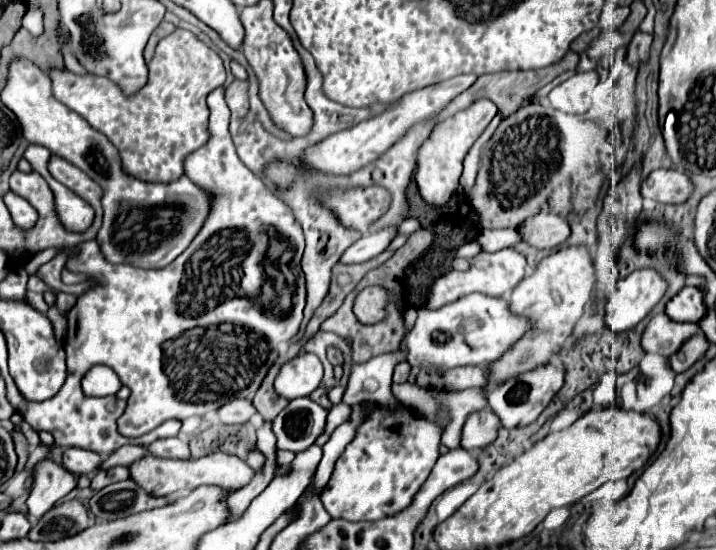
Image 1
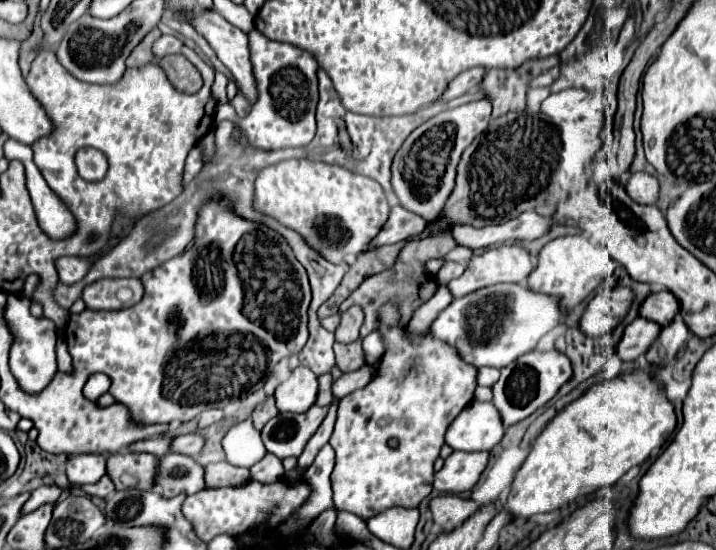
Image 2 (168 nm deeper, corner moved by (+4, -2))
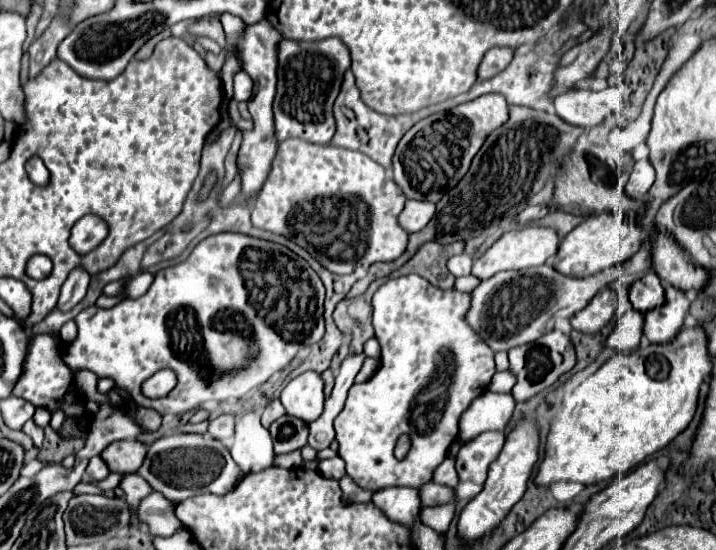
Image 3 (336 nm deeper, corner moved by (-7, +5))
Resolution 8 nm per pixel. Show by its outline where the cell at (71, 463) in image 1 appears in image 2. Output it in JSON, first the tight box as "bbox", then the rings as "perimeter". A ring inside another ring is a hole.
{"bbox":[66,455,106,485],"perimeter":[[[74,455],[66,463],[66,475],[76,485],[96,483],[106,475],[106,459],[102,455]]]}

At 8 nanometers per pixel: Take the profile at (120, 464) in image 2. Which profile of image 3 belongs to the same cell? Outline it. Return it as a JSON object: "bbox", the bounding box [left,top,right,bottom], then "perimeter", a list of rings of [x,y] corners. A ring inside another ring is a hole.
{"bbox":[101,440,147,474],"perimeter":[[[119,440],[111,444],[101,456],[111,472],[135,474],[147,456],[147,446],[139,440]]]}

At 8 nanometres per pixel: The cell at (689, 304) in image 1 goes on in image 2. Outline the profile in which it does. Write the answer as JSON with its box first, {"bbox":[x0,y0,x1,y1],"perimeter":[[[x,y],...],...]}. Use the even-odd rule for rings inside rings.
{"bbox":[640,291,680,325],"perimeter":[[[652,291],[640,305],[640,317],[646,317],[650,321],[656,321],[658,325],[668,325],[674,315],[680,311],[680,305],[676,301],[676,297],[668,291]]]}

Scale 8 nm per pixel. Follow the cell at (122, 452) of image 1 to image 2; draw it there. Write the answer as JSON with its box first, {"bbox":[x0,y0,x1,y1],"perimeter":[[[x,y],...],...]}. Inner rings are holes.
{"bbox":[130,437,172,457],"perimeter":[[[154,437],[154,439],[146,439],[146,441],[138,441],[134,445],[130,445],[130,451],[144,451],[144,453],[152,453],[156,457],[166,455],[168,447],[172,445],[172,437]]]}

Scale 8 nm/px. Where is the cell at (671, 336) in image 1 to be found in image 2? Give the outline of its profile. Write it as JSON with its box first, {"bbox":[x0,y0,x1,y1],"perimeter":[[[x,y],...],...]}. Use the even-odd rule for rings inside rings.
{"bbox":[616,317,660,361],"perimeter":[[[636,317],[630,325],[626,325],[620,343],[616,345],[616,355],[622,361],[634,361],[638,355],[644,355],[652,341],[658,337],[660,327],[644,317]]]}

